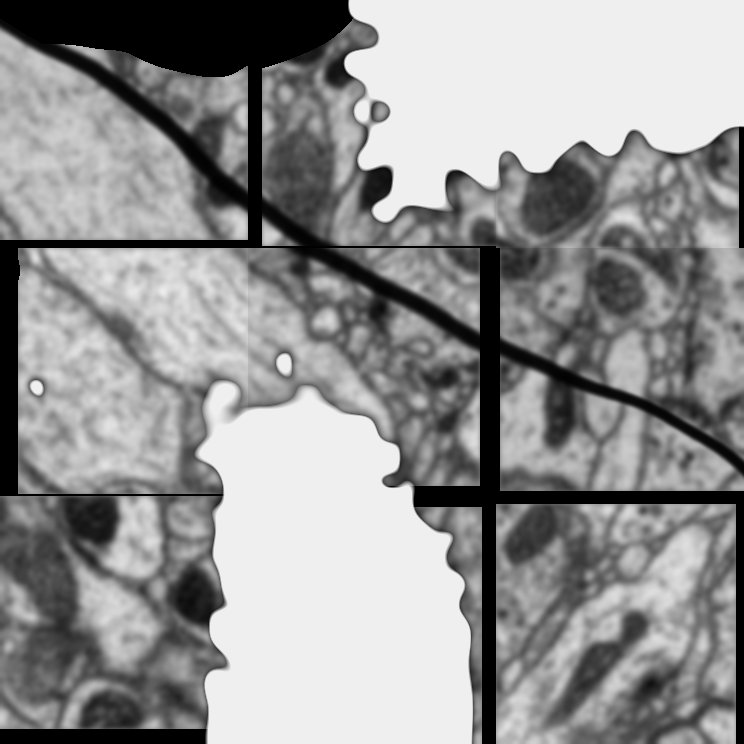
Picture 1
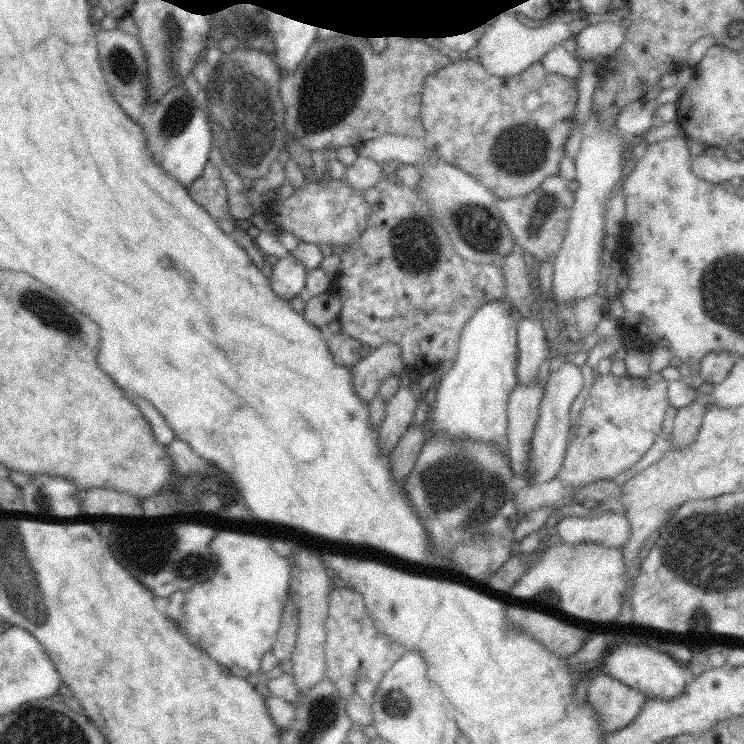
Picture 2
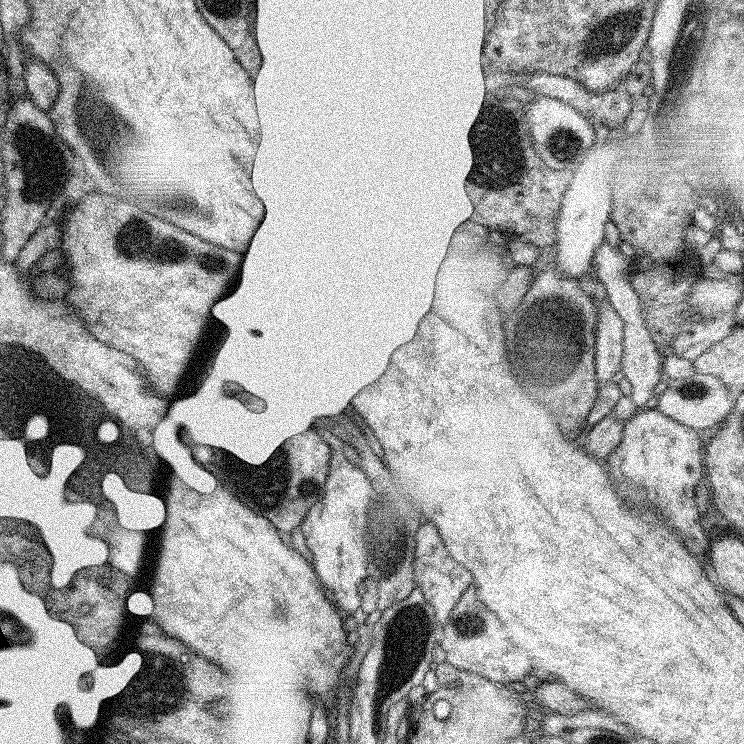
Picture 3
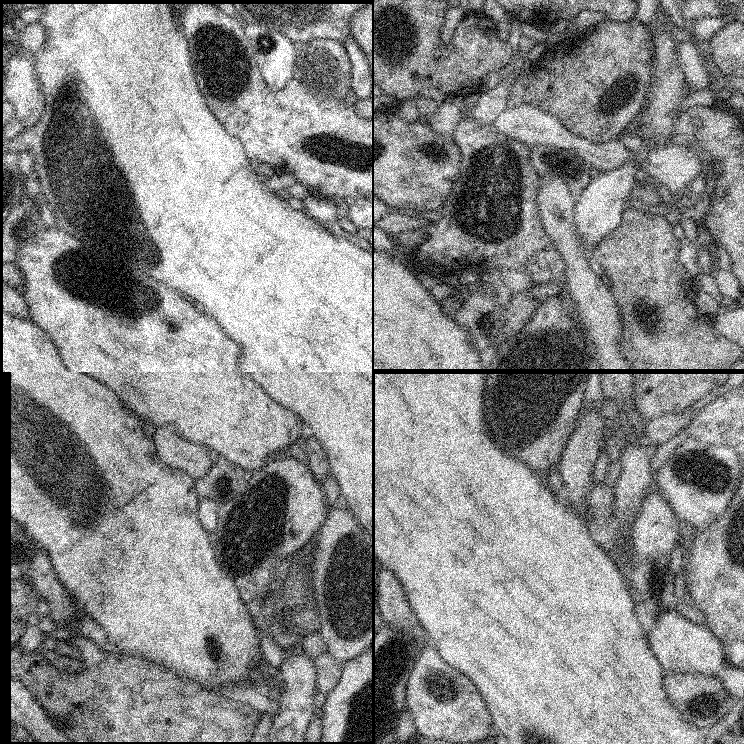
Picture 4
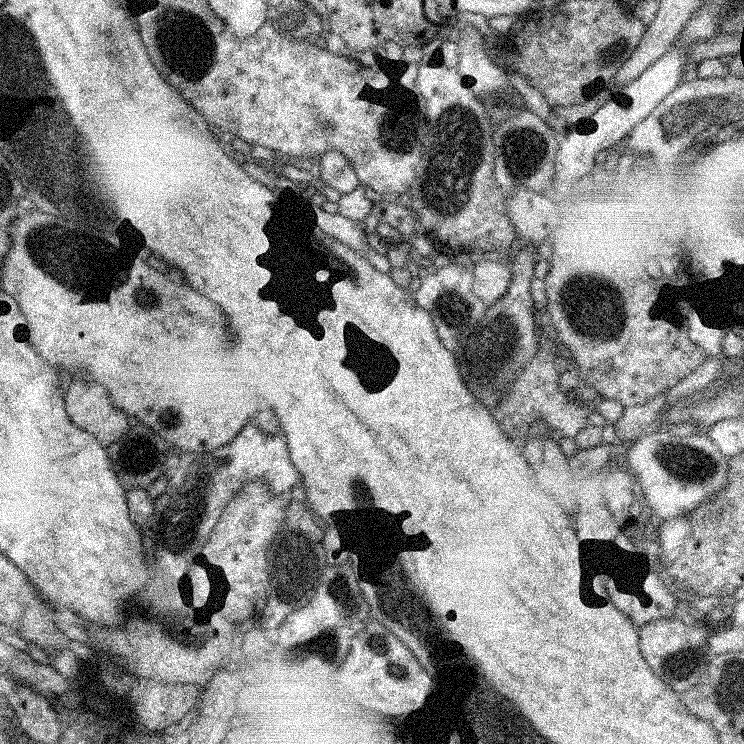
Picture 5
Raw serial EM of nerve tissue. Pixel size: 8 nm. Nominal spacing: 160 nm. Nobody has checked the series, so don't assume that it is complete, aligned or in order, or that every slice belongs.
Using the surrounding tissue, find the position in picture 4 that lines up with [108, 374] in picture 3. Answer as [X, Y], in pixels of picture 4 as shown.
[82, 403]

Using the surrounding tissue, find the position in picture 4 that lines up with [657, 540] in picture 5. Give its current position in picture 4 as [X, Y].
[701, 564]

